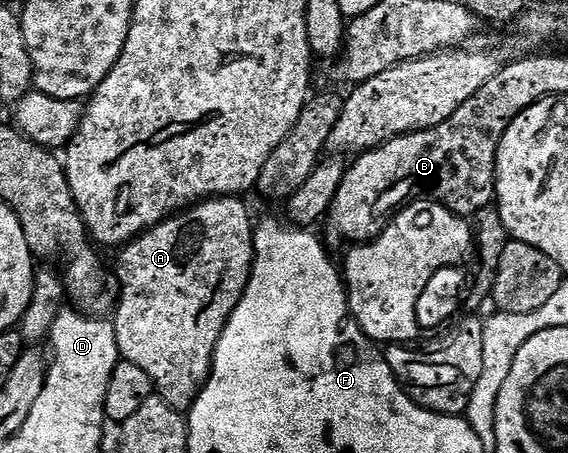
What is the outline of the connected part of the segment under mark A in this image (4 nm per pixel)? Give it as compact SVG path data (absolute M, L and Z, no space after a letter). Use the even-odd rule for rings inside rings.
M236 196L210 198L198 202L195 206L166 219L164 222L158 223L152 229L145 230L139 238L132 239L119 251L121 254L120 259L116 262L116 282L120 285L120 299L117 302L115 299L114 302L114 314L116 310L114 325L116 327L116 339L118 340L121 359L130 364L138 364L138 368L142 368L142 372L146 372L146 376L150 376L155 393L159 398L166 400L166 404L170 404L170 408L181 412L187 412L192 409L192 405L196 403L197 396L203 392L204 386L208 382L208 377L212 375L212 357L216 355L216 345L226 328L226 324L230 320L230 316L234 312L234 308L242 300L244 289L248 286L248 278L252 274L254 218L252 222L247 208L240 202L243 201Z

